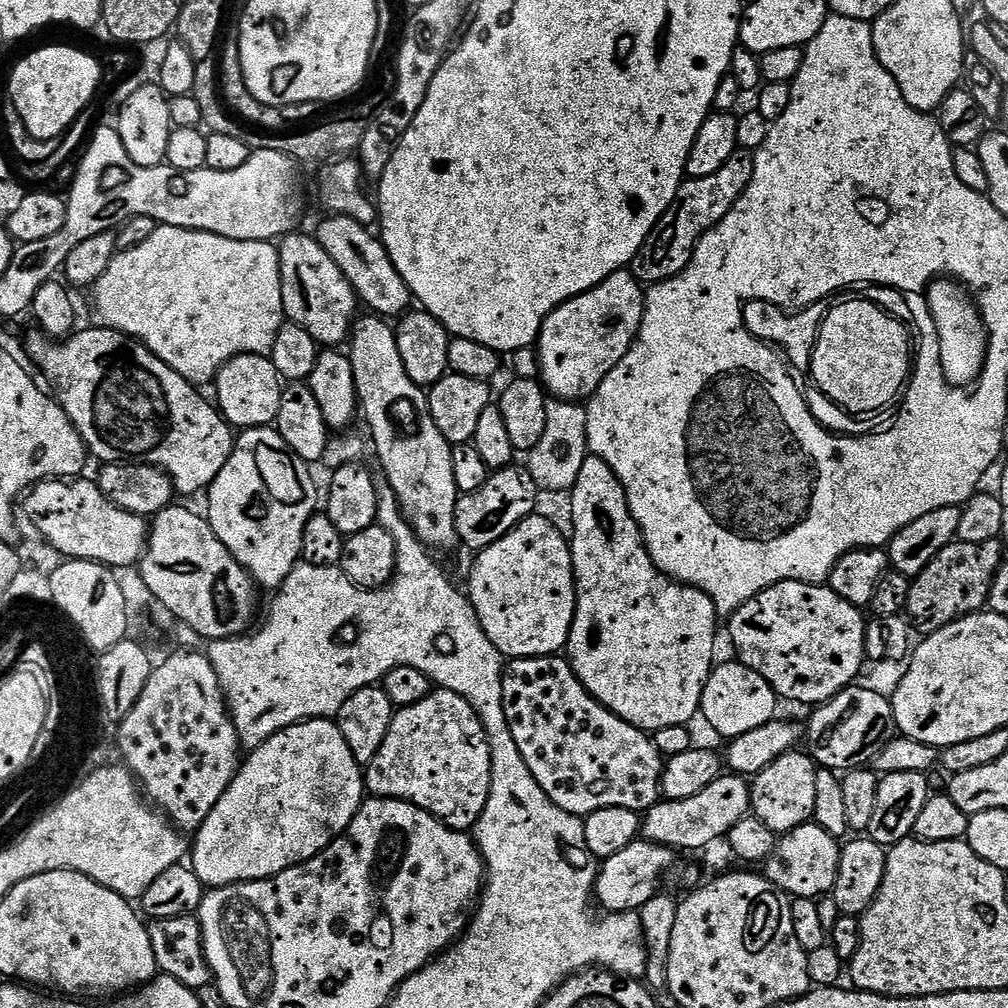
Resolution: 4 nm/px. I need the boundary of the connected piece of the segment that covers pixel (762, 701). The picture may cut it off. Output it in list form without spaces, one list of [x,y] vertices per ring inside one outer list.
[[[731,662],[732,664],[717,663],[708,676],[706,686],[702,690],[699,715],[720,736],[735,738],[742,734],[750,734],[750,730],[758,730],[758,726],[766,726],[777,715],[776,704],[778,697],[776,691],[754,670],[745,664]]]

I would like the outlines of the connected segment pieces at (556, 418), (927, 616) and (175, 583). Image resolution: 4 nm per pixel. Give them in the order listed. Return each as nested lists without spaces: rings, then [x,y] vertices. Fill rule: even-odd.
[[[549,397],[546,402],[546,427],[541,441],[526,454],[526,467],[539,491],[571,491],[582,470],[588,451],[586,438],[587,407],[575,401]]]
[[[1000,540],[950,543],[946,550],[942,550],[932,559],[926,570],[922,570],[922,574],[911,577],[906,616],[914,625],[916,632],[937,632],[942,630],[942,626],[961,620],[964,616],[972,616],[987,605],[996,572],[1005,559],[1000,546]]]
[[[179,506],[159,512],[151,521],[148,546],[140,557],[138,571],[159,607],[181,625],[192,627],[205,641],[230,640],[251,629],[258,585],[226,550],[201,513],[199,516]]]

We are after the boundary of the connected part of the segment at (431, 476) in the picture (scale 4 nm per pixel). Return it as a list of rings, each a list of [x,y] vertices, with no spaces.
[[[361,315],[353,323],[346,351],[350,358],[350,366],[354,366],[354,386],[356,399],[362,409],[362,420],[364,416],[365,422],[368,423],[368,432],[372,435],[372,444],[376,447],[377,458],[380,459],[380,468],[388,479],[387,487],[396,495],[400,513],[404,515],[405,520],[415,530],[417,538],[425,546],[430,550],[457,547],[454,510],[458,493],[454,482],[452,445],[446,438],[442,438],[442,430],[434,426],[434,418],[428,409],[427,391],[410,382],[406,366],[402,366],[402,354],[398,354],[395,327],[378,315],[365,315]]]

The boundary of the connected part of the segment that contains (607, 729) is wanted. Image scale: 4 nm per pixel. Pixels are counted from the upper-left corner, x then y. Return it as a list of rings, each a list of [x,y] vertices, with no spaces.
[[[563,655],[521,656],[509,659],[504,666],[502,706],[506,710],[506,722],[510,722],[510,734],[514,734],[514,743],[518,745],[518,750],[522,754],[524,761],[526,761],[530,774],[534,774],[534,782],[538,782],[538,786],[542,786],[542,790],[546,790],[546,798],[550,798],[550,802],[554,802],[554,806],[566,810],[571,816],[583,818],[594,814],[594,810],[606,810],[610,806],[622,806],[622,810],[634,810],[643,814],[660,803],[662,799],[660,779],[664,773],[666,760],[656,749],[655,739],[649,733],[643,732],[642,729],[630,726],[630,722],[618,718],[618,714],[614,714],[609,708],[604,708],[598,703],[588,693],[586,686],[582,686],[580,679],[573,674],[571,664],[568,663]]]

